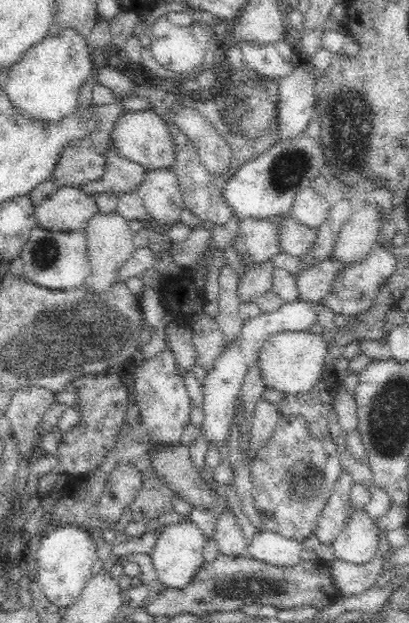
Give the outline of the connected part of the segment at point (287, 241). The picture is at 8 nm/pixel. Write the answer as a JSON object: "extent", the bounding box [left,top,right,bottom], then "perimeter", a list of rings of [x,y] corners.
{"extent":[281,215,318,260],"perimeter":[[[292,215],[283,220],[281,230],[284,253],[296,259],[304,260],[306,256],[310,256],[318,244],[316,231],[300,224]]]}

